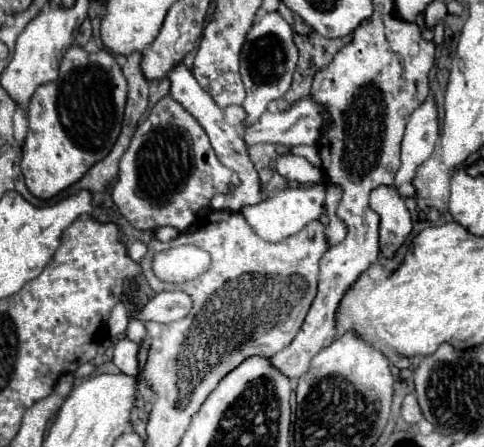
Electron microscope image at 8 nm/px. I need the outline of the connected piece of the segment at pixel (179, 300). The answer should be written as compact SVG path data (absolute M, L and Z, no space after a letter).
M164 291L158 293L150 303L142 309L134 311L134 319L140 321L158 321L158 323L172 323L186 317L192 309L192 299L184 291Z

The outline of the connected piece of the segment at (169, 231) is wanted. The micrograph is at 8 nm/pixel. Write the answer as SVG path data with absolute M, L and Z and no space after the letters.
M160 227L160 229L156 229L156 231L154 231L154 237L156 237L158 241L164 241L164 243L168 243L168 241L176 239L178 235L180 235L180 231L178 231L178 229L174 229L174 227Z

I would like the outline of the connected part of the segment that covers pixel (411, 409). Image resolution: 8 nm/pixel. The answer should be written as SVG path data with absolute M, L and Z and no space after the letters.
M410 393L410 395L404 397L404 401L402 401L402 417L410 425L418 423L422 419L422 411L420 411L420 405L418 405L414 393Z

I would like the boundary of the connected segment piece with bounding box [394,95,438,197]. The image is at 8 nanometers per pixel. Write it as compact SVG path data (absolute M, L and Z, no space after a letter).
M432 95L410 115L406 125L406 133L402 139L402 165L396 173L396 189L402 197L412 197L414 187L412 179L416 175L416 167L432 155L434 143L438 139L438 111Z

